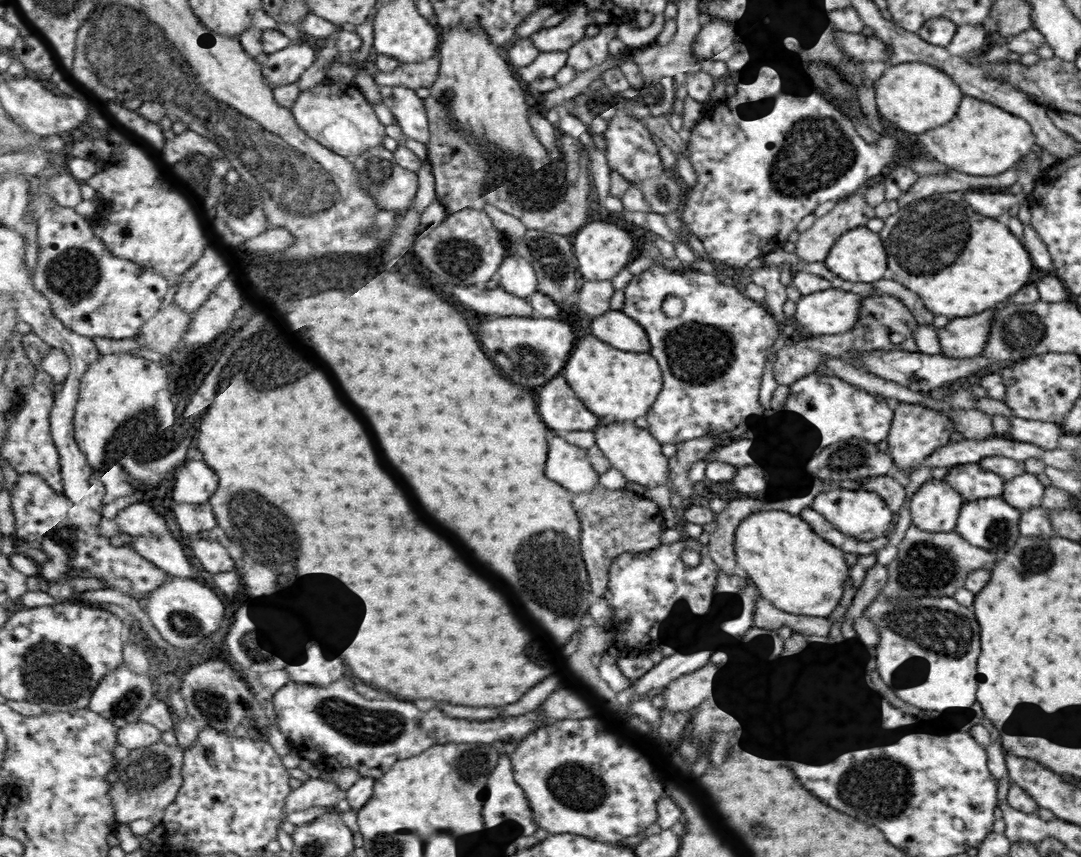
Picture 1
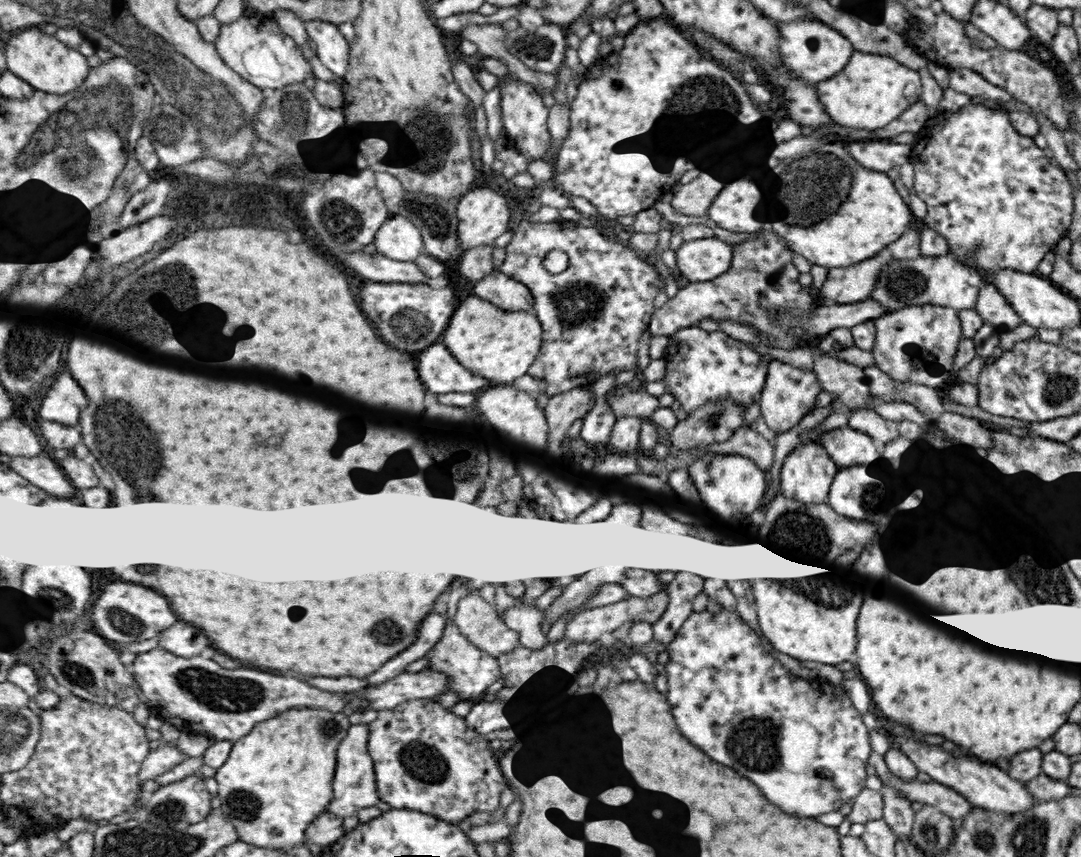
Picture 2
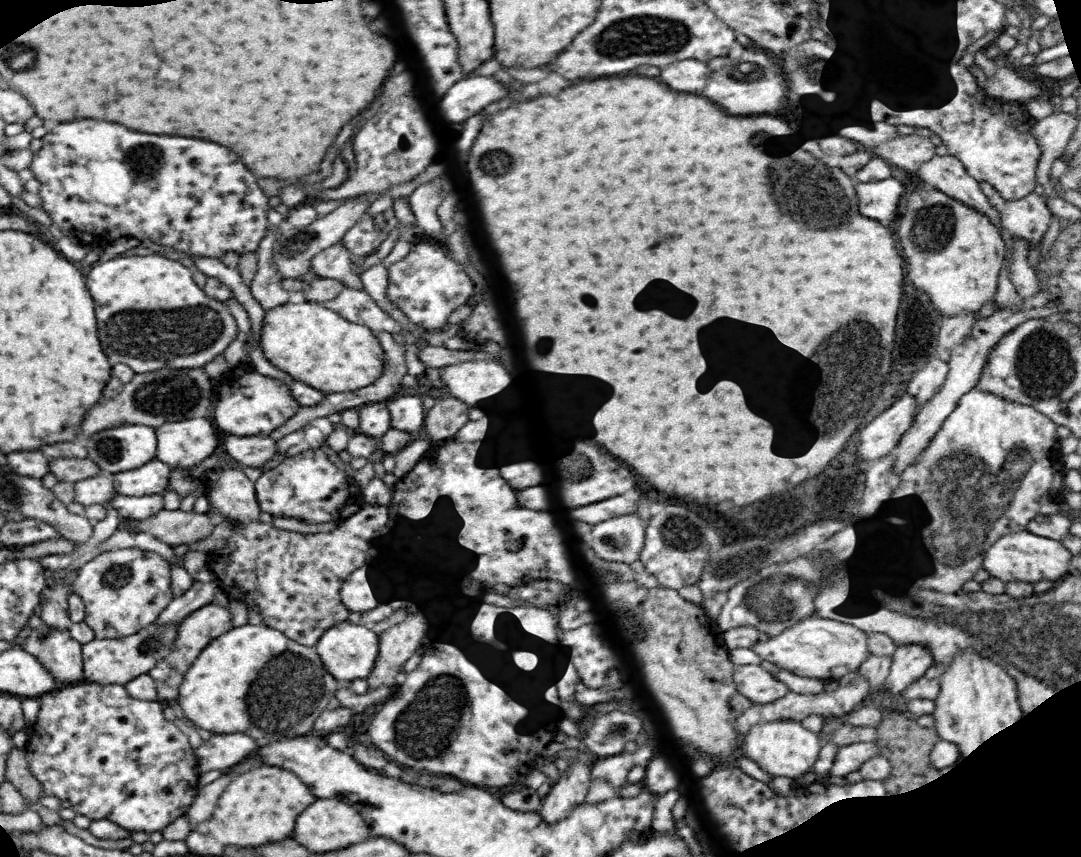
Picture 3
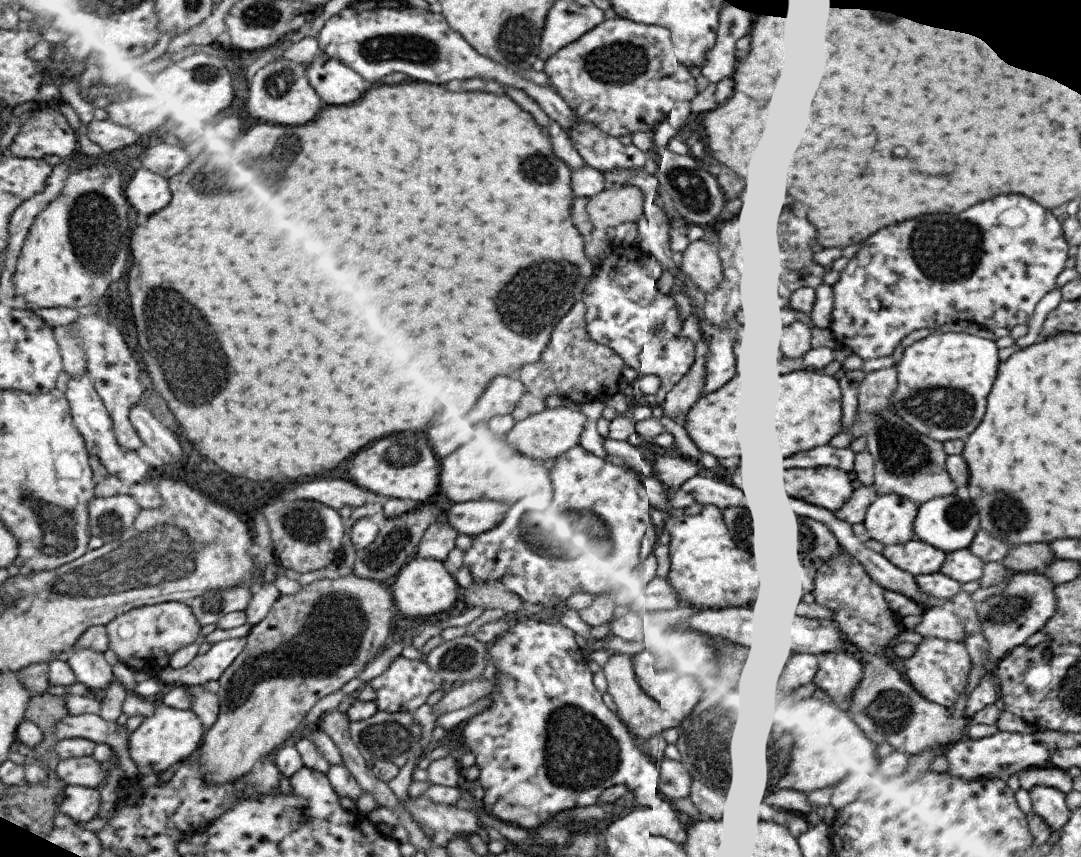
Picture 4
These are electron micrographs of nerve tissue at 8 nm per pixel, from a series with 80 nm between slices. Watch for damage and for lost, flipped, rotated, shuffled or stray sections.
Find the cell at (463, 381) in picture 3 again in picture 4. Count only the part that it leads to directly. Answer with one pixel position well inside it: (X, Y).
(554, 432)

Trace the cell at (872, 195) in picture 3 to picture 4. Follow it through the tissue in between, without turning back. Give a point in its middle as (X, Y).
(149, 192)

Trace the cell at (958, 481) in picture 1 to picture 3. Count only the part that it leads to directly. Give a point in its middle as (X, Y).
(152, 477)

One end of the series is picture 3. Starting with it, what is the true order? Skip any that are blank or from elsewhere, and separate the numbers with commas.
3, 2, 1, 4

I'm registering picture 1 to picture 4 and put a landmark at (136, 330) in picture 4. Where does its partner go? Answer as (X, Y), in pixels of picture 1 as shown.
(219, 359)

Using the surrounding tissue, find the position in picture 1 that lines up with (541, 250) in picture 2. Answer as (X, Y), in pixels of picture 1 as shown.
(660, 294)

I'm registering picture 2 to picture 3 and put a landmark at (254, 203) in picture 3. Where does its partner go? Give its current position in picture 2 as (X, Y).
(674, 667)

